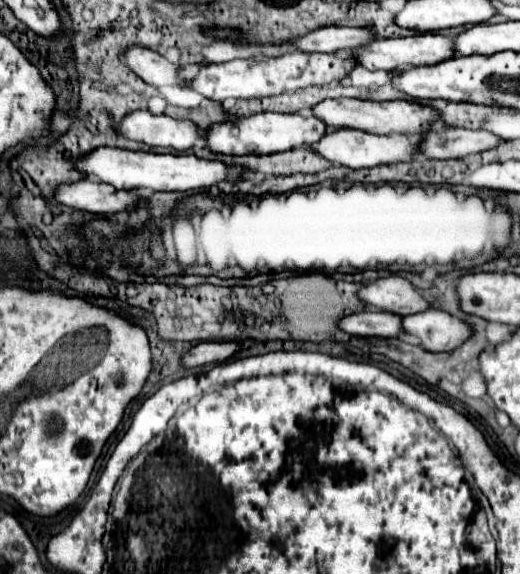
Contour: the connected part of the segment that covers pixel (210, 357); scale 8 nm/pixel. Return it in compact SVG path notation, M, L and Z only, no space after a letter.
M205 341L193 347L185 357L183 357L183 367L199 367L205 363L223 363L229 357L233 357L237 351L241 351L241 343L237 341Z

